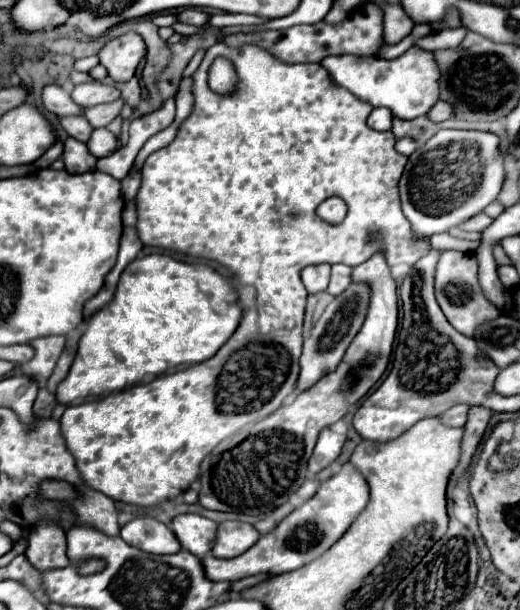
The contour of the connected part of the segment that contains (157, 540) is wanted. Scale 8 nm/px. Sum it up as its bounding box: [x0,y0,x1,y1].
[121,517,181,555]

